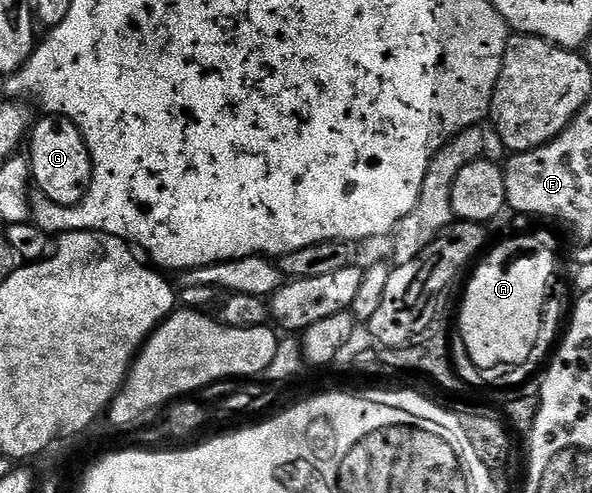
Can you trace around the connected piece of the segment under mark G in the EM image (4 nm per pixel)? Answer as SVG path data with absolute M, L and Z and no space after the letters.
M44 115L41 118L41 121L39 118L33 124L26 145L35 188L40 188L45 193L43 196L56 205L77 205L92 182L92 160L86 143L70 119L55 115Z

